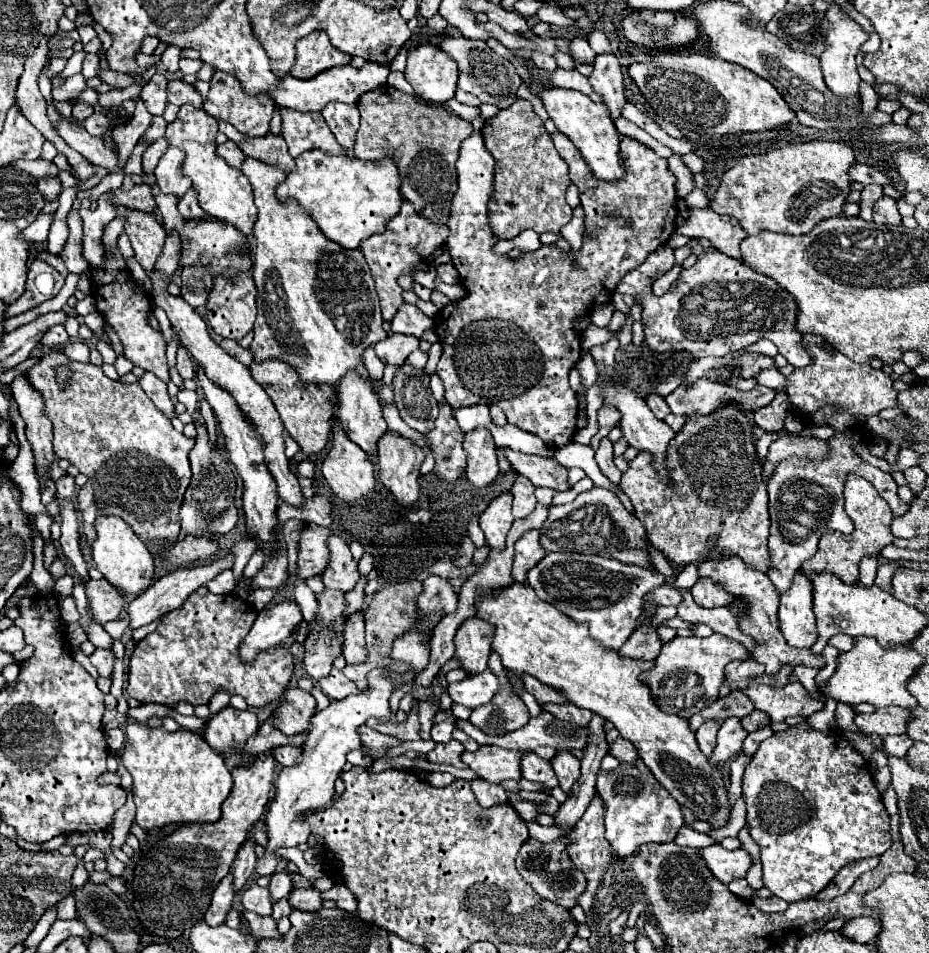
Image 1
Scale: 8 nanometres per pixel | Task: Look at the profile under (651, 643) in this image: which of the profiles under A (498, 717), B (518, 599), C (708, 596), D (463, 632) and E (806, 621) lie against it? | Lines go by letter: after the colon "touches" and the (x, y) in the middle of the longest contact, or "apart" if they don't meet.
A: apart
B: touches (634, 658)
C: apart
D: apart
E: apart

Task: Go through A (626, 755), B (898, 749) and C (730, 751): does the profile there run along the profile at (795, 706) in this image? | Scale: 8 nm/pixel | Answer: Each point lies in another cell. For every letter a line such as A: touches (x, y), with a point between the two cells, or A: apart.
A: apart
B: apart
C: apart

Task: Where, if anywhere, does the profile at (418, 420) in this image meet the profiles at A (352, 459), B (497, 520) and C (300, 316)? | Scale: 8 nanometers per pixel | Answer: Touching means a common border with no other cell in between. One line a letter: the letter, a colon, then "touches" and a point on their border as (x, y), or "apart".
A: apart
B: apart
C: touches (393, 394)

